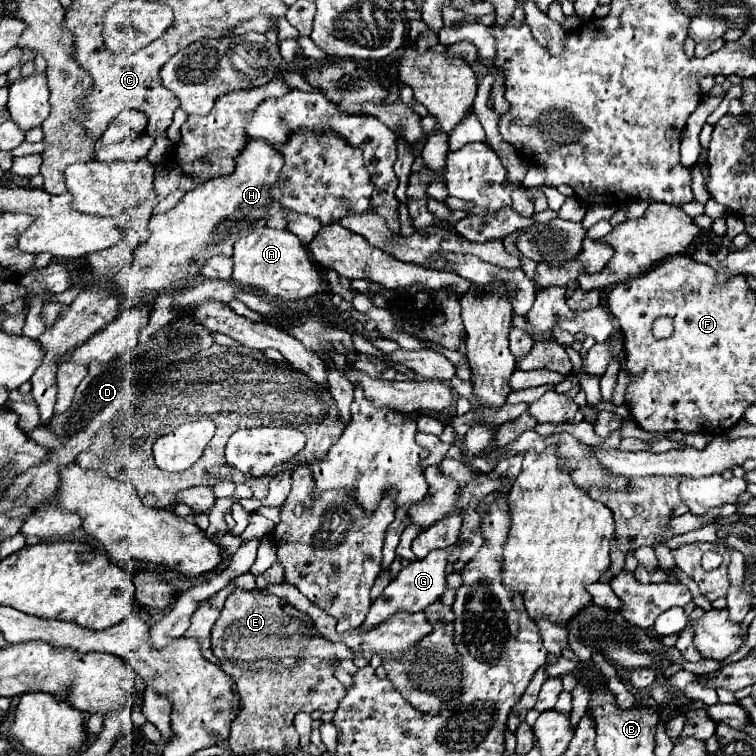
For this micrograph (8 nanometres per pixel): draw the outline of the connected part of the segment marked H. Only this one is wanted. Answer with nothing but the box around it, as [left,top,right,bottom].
[114,137,282,299]

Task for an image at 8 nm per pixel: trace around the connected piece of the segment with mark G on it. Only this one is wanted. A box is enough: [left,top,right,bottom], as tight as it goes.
[362,549,448,629]

